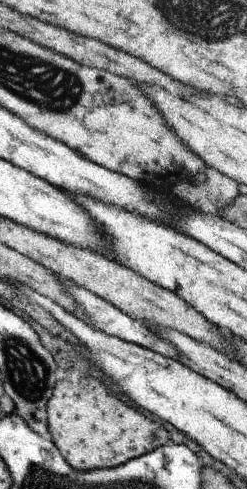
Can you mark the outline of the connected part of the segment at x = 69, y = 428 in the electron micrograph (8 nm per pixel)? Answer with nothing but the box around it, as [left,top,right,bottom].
[46,368,169,471]

